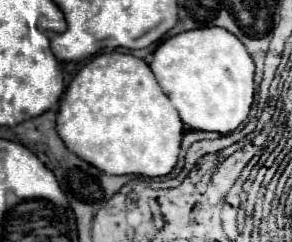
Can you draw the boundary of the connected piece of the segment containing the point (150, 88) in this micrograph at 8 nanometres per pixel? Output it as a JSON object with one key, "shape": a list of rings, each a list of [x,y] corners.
{"shape":[[[102,52],[74,76],[64,92],[56,118],[56,130],[68,150],[78,154],[92,166],[98,166],[98,170],[106,174],[134,174],[150,178],[166,176],[176,166],[180,140],[184,134],[182,120],[162,92],[150,66],[126,52]]]}

